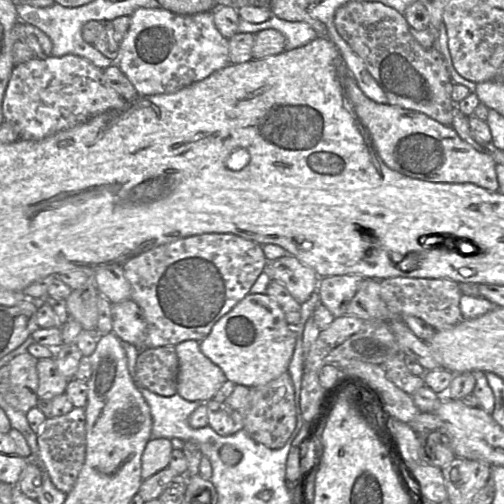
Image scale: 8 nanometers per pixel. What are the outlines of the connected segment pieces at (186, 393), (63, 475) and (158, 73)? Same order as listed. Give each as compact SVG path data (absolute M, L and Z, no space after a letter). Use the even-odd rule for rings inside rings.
M196 340L175 345L179 361L177 393L187 401L207 402L227 380L222 369L206 357Z
M74 407L69 413L45 420L37 434L38 458L54 486L65 494L73 488L86 453L86 415L84 408Z
M141 7L132 13L130 20L128 32L119 44L117 66L132 83L139 96L175 93L229 64L228 39L216 28L211 11L179 15L162 7Z

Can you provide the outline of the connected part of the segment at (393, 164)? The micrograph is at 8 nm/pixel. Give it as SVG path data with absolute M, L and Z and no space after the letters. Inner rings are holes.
M348 75L347 96L359 123L368 131L380 159L391 169L406 176L437 183L472 183L490 192L499 190L497 163L485 152L480 152L459 137L452 126L446 126L426 114L397 105L380 104L367 98L355 79Z

